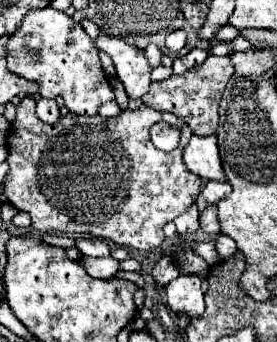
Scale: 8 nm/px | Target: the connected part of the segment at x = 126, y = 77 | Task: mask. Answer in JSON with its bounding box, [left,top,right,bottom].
[95,32,151,98]

